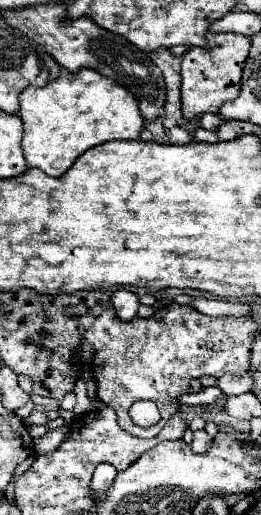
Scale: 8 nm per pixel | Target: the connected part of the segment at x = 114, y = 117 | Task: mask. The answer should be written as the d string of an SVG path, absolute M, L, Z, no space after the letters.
M86 67L76 73L64 71L44 87L26 87L20 93L18 115L24 123L22 151L26 163L42 169L50 177L66 173L84 151L100 143L138 139L144 123L134 95L118 87L110 77Z

